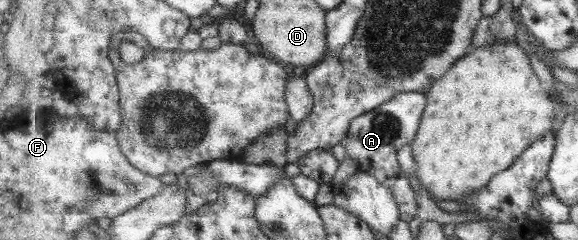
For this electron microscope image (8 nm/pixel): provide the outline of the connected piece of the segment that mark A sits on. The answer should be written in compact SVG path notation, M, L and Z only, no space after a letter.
M401 92L386 103L354 119L344 141L346 155L357 162L358 170L377 177L394 193L399 204L401 220L410 222L418 214L416 194L398 160L399 150L411 144L421 128L427 98L421 92Z

